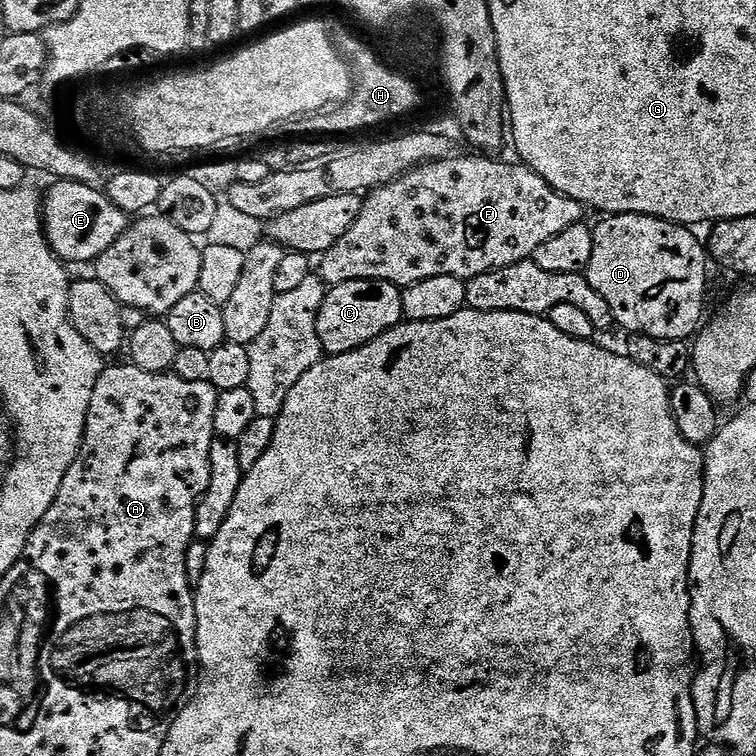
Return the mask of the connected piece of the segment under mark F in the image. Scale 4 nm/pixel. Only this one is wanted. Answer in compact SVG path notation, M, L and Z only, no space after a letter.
M457 154L451 160L436 160L433 164L422 164L412 169L405 176L398 177L394 182L390 182L381 188L374 188L364 196L364 205L350 230L330 246L330 250L323 253L318 260L318 275L325 285L341 284L342 282L354 282L355 280L385 280L397 286L407 286L417 284L426 278L438 278L439 276L457 276L465 282L478 274L486 274L495 268L517 264L523 260L530 260L534 250L542 246L542 242L550 242L556 234L562 234L562 230L570 230L570 226L581 223L585 219L586 209L574 198L564 196L558 190L554 190L547 182L534 171L533 168L526 167L525 164L513 162L513 164L503 164L500 158L489 158L484 154L471 154L463 156Z

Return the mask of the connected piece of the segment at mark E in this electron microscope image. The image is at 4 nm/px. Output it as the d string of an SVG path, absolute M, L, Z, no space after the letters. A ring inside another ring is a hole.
M56 180L48 196L43 197L44 237L57 258L72 264L94 262L128 228L129 213L122 211L99 187L91 188L78 182ZM72 263L72 264L71 264Z

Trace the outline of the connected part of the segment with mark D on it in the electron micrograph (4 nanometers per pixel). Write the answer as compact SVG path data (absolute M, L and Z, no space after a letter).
M633 212L608 214L600 218L597 224L594 224L592 228L594 254L590 254L590 262L586 269L586 275L590 286L594 286L594 290L598 290L598 294L602 294L602 298L606 298L606 302L610 302L610 310L614 314L616 323L621 329L625 328L625 333L637 336L649 336L650 338L662 338L663 340L691 341L700 332L702 321L705 319L704 299L708 296L708 264L710 265L710 257L702 240L699 240L692 232L695 231L691 227L682 224L671 224L669 220L661 220L658 216L639 216Z

